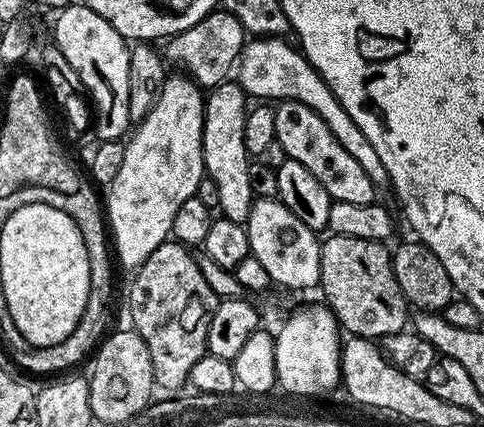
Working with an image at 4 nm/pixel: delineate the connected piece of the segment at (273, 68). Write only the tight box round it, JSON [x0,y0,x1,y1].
[237,36,389,188]

